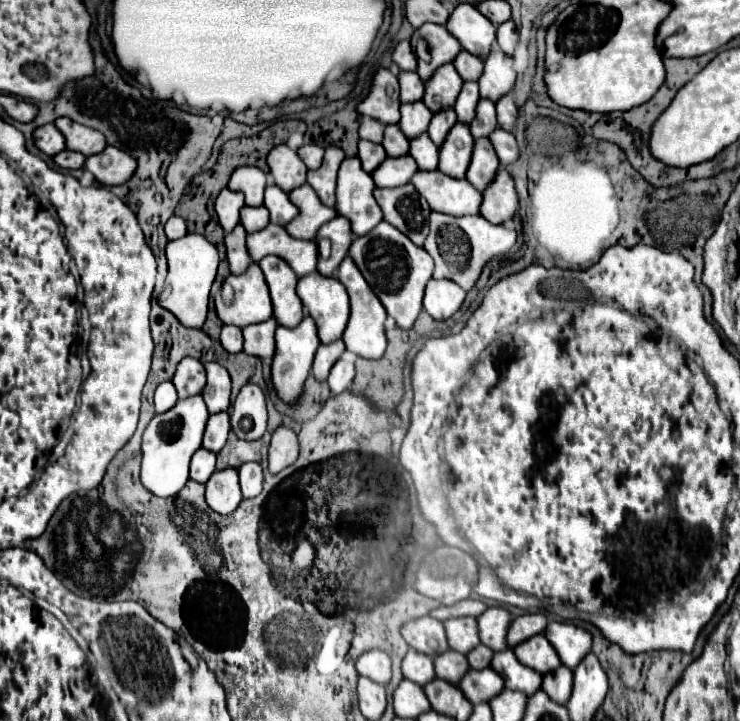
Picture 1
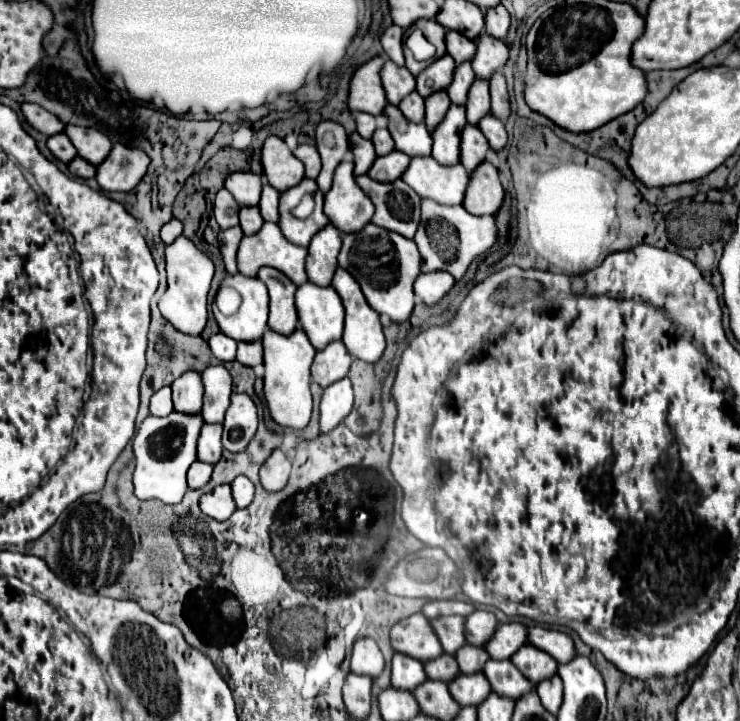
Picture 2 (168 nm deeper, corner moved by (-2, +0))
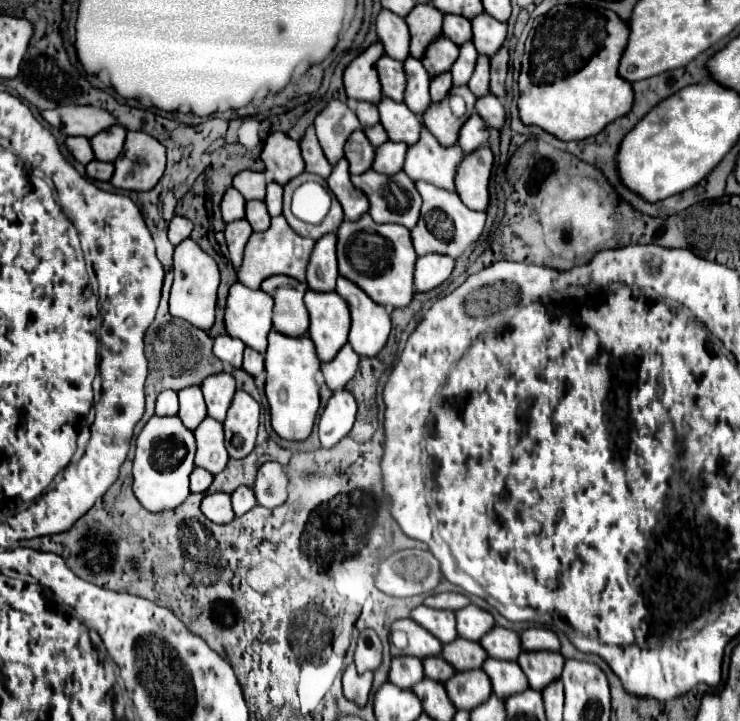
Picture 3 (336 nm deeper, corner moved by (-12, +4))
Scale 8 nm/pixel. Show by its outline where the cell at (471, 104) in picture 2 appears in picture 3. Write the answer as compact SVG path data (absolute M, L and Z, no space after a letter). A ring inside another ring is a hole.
M478 56L478 64L476 64L476 70L468 82L468 88L472 90L472 94L476 98L490 94L490 60L488 58Z

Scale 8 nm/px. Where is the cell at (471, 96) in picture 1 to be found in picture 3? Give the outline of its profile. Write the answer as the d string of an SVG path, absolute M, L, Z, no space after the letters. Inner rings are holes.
M466 42L464 46L460 46L460 56L450 70L450 74L454 78L454 86L466 86L468 84L468 80L474 74L474 68L476 68L476 58L478 58L478 52L476 52L472 42Z

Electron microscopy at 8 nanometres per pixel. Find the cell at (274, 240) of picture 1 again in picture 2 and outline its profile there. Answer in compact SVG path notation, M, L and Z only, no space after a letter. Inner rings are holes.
M264 222L260 232L252 234L252 236L244 236L240 242L240 248L238 248L238 272L244 276L250 276L250 278L256 276L256 272L262 266L272 266L272 268L284 272L296 286L302 286L308 280L306 270L304 270L304 260L306 260L306 248L288 242L282 236L278 224L274 224L274 222Z

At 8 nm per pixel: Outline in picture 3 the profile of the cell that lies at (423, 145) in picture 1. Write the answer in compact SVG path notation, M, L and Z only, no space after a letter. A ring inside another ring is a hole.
M382 98L378 110L380 110L380 124L386 128L388 138L392 142L404 142L412 146L420 140L422 118L416 116L404 102Z

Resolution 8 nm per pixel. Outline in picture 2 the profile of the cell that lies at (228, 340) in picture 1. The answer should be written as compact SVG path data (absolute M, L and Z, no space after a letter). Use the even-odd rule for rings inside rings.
M214 334L208 338L208 346L212 350L212 354L220 360L220 362L232 362L236 356L236 342L224 334Z

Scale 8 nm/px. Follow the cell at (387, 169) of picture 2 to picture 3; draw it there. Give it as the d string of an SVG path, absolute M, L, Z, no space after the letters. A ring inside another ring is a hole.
M386 142L384 146L376 148L376 158L374 158L372 170L380 172L380 174L386 174L386 176L398 174L404 166L406 150L408 150L408 146L404 146L404 144Z

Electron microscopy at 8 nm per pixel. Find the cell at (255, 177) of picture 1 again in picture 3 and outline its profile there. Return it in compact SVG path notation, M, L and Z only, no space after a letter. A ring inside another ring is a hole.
M242 170L234 176L234 188L246 200L264 200L266 196L266 174L254 170Z

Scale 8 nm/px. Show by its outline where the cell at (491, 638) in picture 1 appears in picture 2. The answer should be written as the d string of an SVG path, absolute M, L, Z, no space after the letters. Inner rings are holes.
M474 610L472 614L468 614L464 618L464 634L466 634L466 642L472 646L484 646L490 636L494 634L498 622L496 616L492 612L484 612L484 610Z

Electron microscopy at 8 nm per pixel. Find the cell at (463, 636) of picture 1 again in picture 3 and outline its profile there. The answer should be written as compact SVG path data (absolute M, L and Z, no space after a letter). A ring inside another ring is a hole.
M418 606L410 614L418 624L422 624L428 632L432 632L442 644L450 644L458 638L456 630L456 614L450 610L434 610L428 606Z

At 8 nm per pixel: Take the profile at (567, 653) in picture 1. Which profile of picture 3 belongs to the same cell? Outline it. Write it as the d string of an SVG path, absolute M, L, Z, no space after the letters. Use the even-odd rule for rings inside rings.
M528 628L520 634L524 650L552 650L560 652L560 642L556 632L546 628Z

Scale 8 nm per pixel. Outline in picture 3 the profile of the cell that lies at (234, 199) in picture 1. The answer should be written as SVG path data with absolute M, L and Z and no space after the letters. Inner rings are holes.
M228 188L224 198L222 198L220 208L222 208L224 222L242 220L244 214L246 214L246 200L244 200L244 196L236 188Z

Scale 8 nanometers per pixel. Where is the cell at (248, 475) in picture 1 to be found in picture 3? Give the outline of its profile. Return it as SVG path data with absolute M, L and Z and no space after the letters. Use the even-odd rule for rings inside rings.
M240 486L232 492L232 508L234 508L236 516L246 514L254 506L256 506L256 496L254 496L254 490L250 486Z

